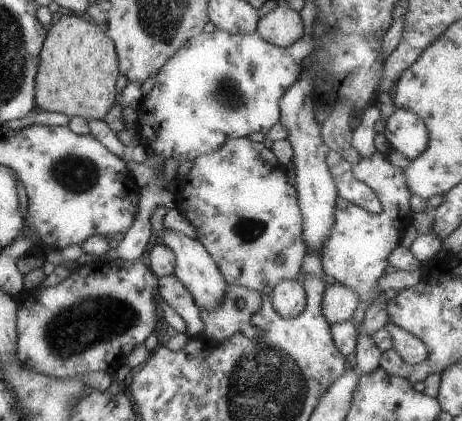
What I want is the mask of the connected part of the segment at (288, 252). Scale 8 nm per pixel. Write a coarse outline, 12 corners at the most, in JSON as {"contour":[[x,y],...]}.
{"contour":[[228,139],[177,178],[227,285],[270,296],[306,250],[295,188]]}

